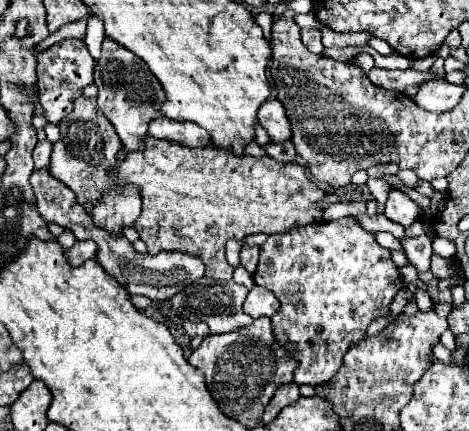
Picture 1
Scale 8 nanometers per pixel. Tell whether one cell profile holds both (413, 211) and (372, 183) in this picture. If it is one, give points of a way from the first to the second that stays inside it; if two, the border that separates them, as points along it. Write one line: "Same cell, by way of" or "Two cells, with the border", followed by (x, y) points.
Two cells, with the border (384, 213), (384, 203), (387, 201), (388, 189), (390, 189), (390, 187), (392, 186)

